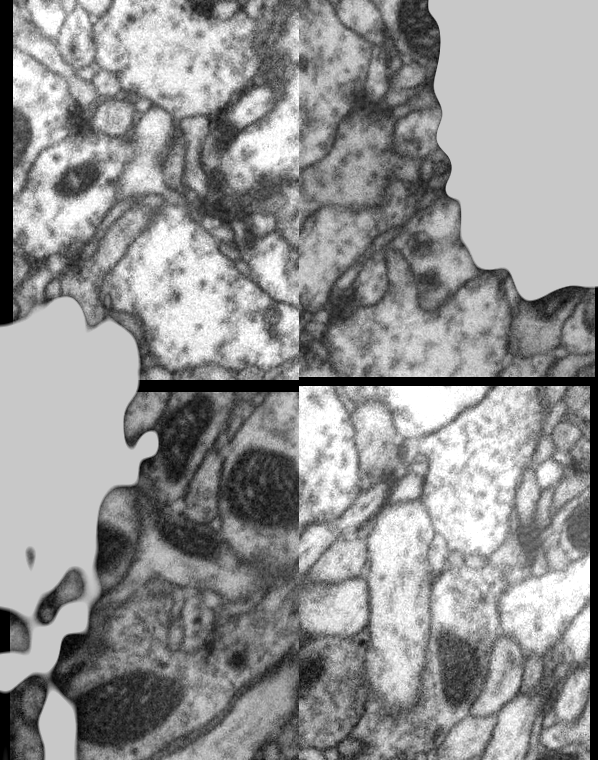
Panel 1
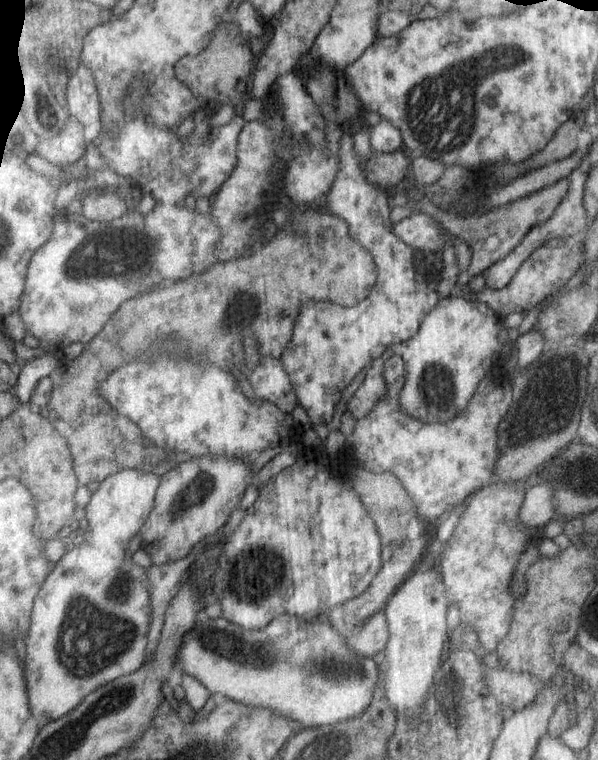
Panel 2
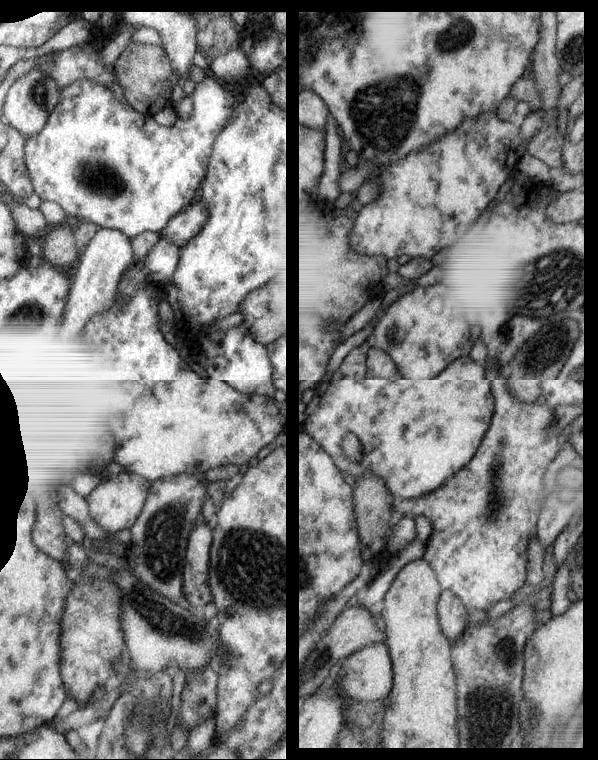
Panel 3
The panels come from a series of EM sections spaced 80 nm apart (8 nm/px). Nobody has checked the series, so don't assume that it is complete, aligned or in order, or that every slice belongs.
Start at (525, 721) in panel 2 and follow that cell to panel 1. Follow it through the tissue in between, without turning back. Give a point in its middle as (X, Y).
(505, 677)

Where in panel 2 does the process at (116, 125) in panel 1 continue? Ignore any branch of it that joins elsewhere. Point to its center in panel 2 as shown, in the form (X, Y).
(104, 206)

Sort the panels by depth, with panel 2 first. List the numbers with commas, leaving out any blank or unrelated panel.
2, 1, 3

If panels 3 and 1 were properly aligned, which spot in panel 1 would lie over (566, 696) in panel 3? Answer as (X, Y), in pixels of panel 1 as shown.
(540, 657)

